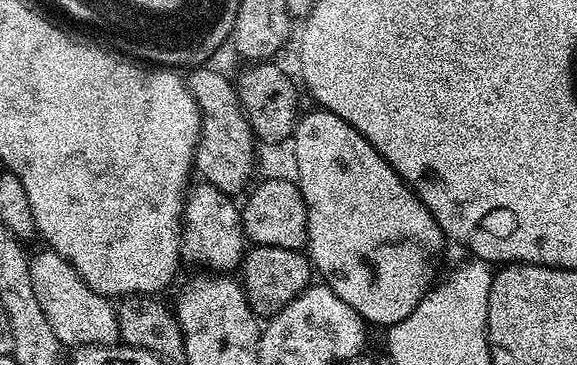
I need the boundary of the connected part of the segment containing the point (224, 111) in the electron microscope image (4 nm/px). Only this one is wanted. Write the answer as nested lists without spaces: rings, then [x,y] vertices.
[[[196,69],[192,74],[187,74],[186,79],[190,87],[196,89],[196,94],[200,97],[206,114],[206,136],[203,138],[200,154],[200,177],[208,184],[205,186],[209,190],[221,193],[224,197],[243,198],[244,194],[250,192],[258,184],[265,172],[264,157],[260,154],[262,142],[258,129],[254,127],[252,116],[248,114],[248,106],[245,105],[243,96],[234,88],[230,77],[228,81],[227,75],[219,73],[216,69]]]

